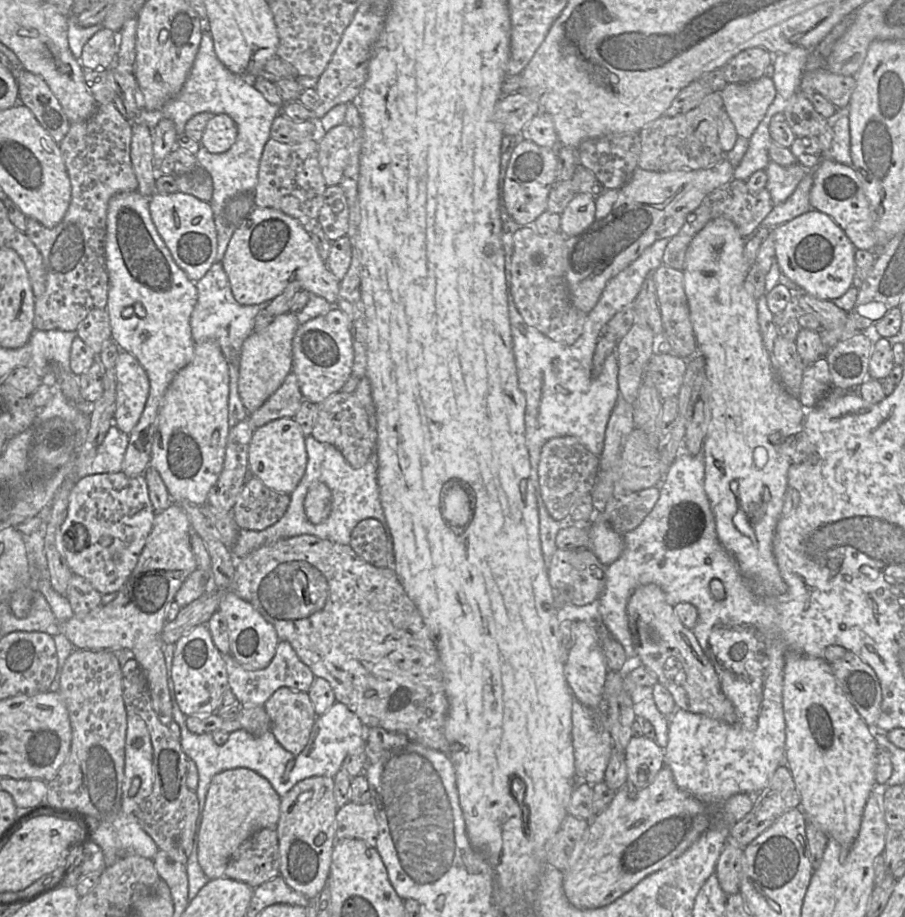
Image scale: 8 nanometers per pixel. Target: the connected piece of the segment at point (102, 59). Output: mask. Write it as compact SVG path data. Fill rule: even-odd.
M103 27L86 42L78 61L83 68L110 69L119 49L119 33Z

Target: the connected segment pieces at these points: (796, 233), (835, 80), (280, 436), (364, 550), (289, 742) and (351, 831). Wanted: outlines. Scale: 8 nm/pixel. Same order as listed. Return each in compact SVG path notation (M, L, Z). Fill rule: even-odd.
M813 209L772 229L772 232L775 259L782 275L805 293L832 300L841 297L852 286L857 248L830 216Z
M824 68L805 71L800 88L805 95L820 93L830 100L838 110L845 110L855 89L854 76L833 74Z
M284 417L257 427L249 444L248 463L251 477L258 478L276 492L291 494L304 476L307 466L305 436L301 426L294 418Z
M368 518L360 521L352 531L349 545L359 557L375 567L393 568L394 566L393 541L389 528L387 533L376 519Z
M279 688L264 708L271 720L270 732L278 743L294 755L301 753L318 716L308 692Z
M348 802L336 813L336 837L356 838L375 847L378 836L378 823L372 803L356 804Z

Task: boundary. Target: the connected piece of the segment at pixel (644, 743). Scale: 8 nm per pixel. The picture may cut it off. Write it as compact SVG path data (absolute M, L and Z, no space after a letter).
M632 737L625 748L627 784L636 789L650 786L665 765L665 752L655 740Z

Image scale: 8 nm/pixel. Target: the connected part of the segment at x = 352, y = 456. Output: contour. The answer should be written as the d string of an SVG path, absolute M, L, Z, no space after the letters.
M367 376L359 379L353 392L339 391L317 405L317 418L311 436L319 442L335 446L356 469L366 464L376 453L377 410L372 385Z

